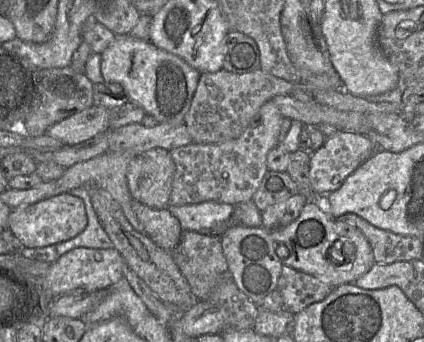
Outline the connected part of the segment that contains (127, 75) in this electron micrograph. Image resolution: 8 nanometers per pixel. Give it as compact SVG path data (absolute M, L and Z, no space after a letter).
M131 34L115 35L111 44L101 53L101 73L105 82L119 83L128 100L140 105L147 115L154 117L159 123L170 124L184 123L201 75L201 72L180 57L158 48L150 40L139 39Z

